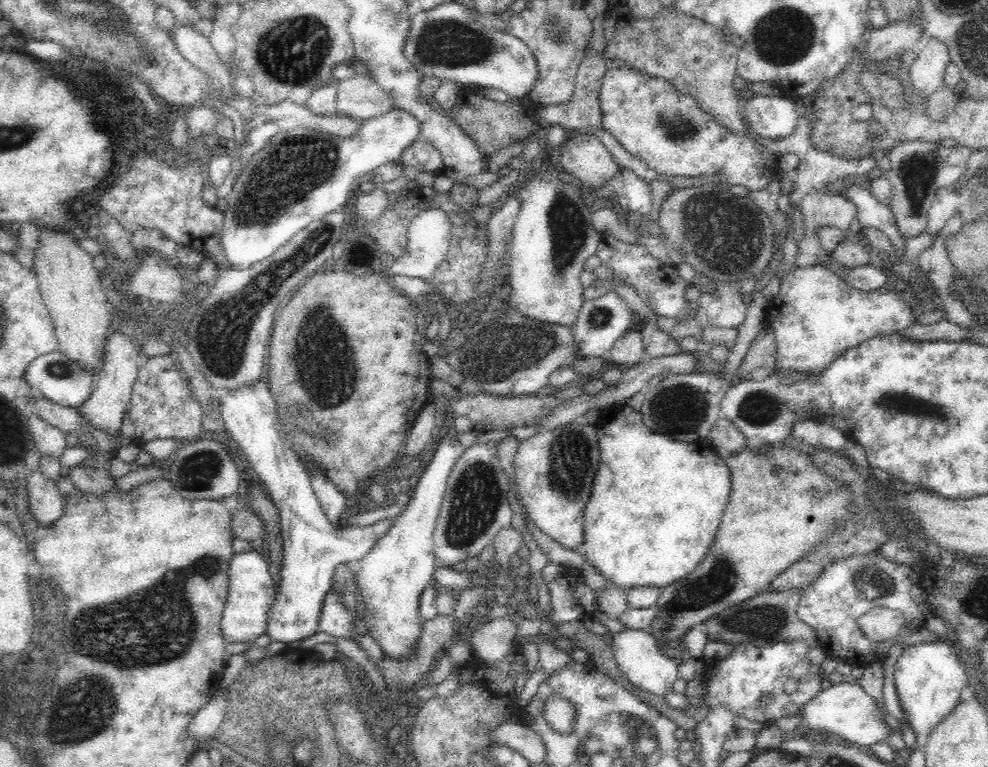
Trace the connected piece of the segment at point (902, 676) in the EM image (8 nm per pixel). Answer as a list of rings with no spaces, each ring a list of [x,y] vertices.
[[[915,637],[903,645],[896,660],[893,677],[900,704],[909,720],[909,726],[916,734],[919,746],[924,746],[928,730],[952,710],[960,694],[965,691],[967,671],[963,662],[951,641],[936,640],[926,643]]]

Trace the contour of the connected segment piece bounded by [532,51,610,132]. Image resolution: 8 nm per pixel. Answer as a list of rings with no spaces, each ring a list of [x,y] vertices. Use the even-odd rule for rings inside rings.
[[[589,51],[578,67],[575,89],[572,96],[562,104],[537,107],[532,112],[536,116],[535,122],[537,126],[550,127],[559,124],[567,130],[583,129],[593,130],[594,132],[603,130],[603,114],[600,106],[601,80],[609,67],[610,64],[606,62],[602,53]]]

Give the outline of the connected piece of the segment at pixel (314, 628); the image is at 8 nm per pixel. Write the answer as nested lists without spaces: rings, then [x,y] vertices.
[[[262,376],[258,381],[217,392],[220,413],[230,436],[239,444],[251,464],[254,478],[264,483],[271,501],[278,507],[281,536],[280,564],[274,582],[272,602],[266,612],[266,635],[272,641],[292,644],[320,632],[323,602],[330,590],[330,578],[340,562],[355,564],[362,560],[378,540],[391,530],[395,518],[374,524],[340,528],[332,527],[324,514],[308,476],[292,452],[280,426],[269,381]]]

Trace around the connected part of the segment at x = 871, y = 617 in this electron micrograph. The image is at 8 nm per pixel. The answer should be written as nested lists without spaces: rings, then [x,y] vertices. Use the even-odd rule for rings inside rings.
[[[876,607],[861,613],[857,618],[857,624],[867,639],[887,641],[898,637],[906,623],[900,611],[888,607]]]

